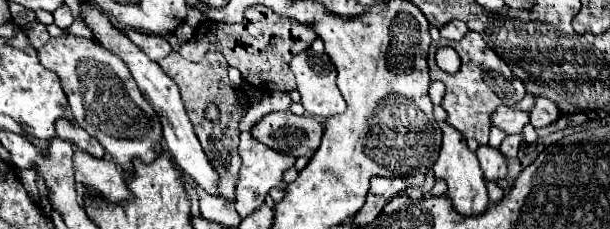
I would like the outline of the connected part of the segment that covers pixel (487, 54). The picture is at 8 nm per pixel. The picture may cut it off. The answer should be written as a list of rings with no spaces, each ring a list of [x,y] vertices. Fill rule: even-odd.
[[[467,32],[461,40],[439,38],[439,40],[433,40],[431,44],[433,46],[429,48],[429,56],[427,56],[431,80],[441,80],[447,88],[441,106],[449,114],[449,124],[457,128],[465,138],[475,138],[479,144],[487,144],[489,128],[491,128],[491,112],[499,106],[517,104],[525,96],[523,82],[511,72],[505,60],[485,44],[485,40],[477,32]],[[443,44],[449,44],[451,48],[455,48],[461,58],[461,68],[455,74],[447,74],[435,64],[435,50]]]

